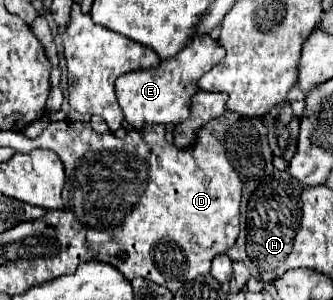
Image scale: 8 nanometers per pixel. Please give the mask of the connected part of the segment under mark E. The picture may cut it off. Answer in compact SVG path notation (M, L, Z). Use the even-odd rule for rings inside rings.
M197 35L175 57L171 57L171 61L163 61L157 69L125 73L123 77L119 77L119 81L115 83L115 91L129 125L141 133L147 123L183 123L189 117L189 105L193 93L197 91L199 77L205 75L211 67L215 67L223 57L223 47L219 47L213 37Z

